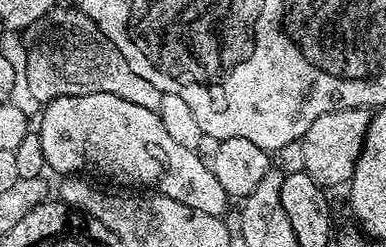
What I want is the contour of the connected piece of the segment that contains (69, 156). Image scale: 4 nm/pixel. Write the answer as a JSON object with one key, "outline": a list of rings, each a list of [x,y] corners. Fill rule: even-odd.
{"outline":[[[109,92],[62,94],[42,108],[43,119],[39,122],[37,133],[41,148],[45,148],[48,167],[52,171],[55,169],[59,176],[75,176],[87,172],[83,170],[96,170],[115,182],[131,186],[127,188],[146,188],[156,194],[169,196],[169,200],[181,200],[181,204],[189,204],[189,208],[197,208],[206,214],[226,215],[229,196],[225,188],[221,188],[221,180],[217,180],[206,161],[198,158],[200,155],[196,151],[185,148],[185,144],[177,144],[177,140],[169,136],[156,111],[141,108],[141,104],[133,104]]]}

